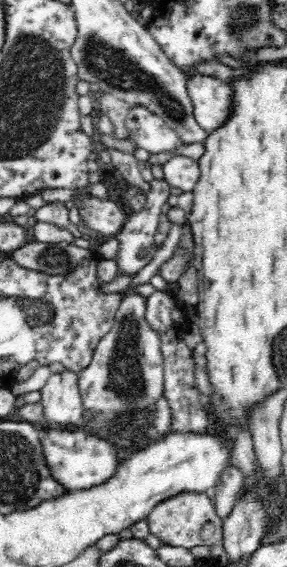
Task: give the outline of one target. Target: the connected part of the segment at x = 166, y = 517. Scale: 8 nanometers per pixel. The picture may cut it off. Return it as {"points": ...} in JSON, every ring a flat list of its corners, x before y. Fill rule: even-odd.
{"points":[[184,491,179,494,173,494,166,500,159,502,148,515,150,532,160,539,160,542,172,544,173,546,182,546,191,549,193,546,214,545,221,542,223,532,223,519,217,515,214,501,209,492,205,491],[207,522,215,524,215,534,207,540,201,538,201,530]]}

